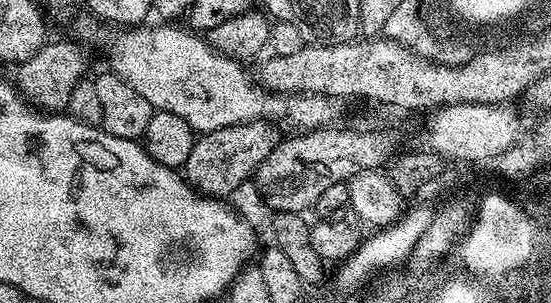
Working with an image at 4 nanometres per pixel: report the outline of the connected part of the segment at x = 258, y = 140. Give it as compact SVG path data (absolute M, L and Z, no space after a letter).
M254 120L237 126L225 126L221 130L204 132L196 139L193 151L187 161L183 163L181 175L196 192L212 198L227 198L230 192L235 192L243 183L250 181L255 171L265 162L265 158L277 147L281 139L281 132L270 120Z

